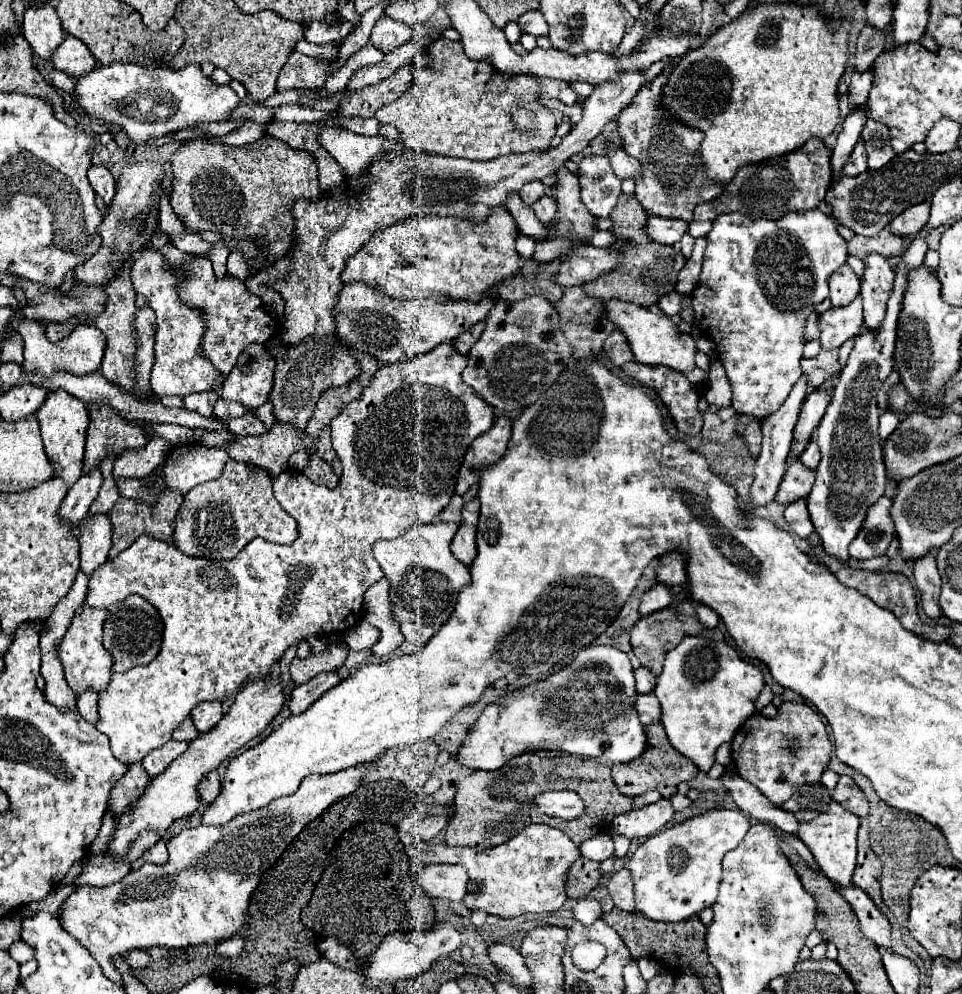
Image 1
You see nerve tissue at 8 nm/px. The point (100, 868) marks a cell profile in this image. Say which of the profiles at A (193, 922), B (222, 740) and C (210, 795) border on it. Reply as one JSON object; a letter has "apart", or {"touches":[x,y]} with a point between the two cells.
{"A":{"touches":[103,886]},"B":{"touches":[112,856]},"C":"apart"}

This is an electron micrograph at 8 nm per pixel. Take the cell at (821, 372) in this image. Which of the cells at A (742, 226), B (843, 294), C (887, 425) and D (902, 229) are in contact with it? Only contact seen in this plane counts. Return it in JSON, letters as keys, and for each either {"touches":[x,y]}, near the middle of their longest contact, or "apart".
{"A":{"touches":[800,366]},"B":"apart","C":"apart","D":"apart"}

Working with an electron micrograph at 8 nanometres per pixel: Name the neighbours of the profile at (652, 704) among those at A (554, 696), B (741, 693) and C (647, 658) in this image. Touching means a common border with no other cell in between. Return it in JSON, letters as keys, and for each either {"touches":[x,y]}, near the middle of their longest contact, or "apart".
{"A":{"touches":[637,711]},"B":{"touches":[660,705]},"C":"apart"}

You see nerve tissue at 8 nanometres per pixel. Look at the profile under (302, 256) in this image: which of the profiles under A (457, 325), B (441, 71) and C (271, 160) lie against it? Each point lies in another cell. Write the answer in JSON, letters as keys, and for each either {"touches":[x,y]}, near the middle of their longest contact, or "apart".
{"A":{"touches":[334,307]},"B":{"touches":[504,155]},"C":{"touches":[294,217]}}

